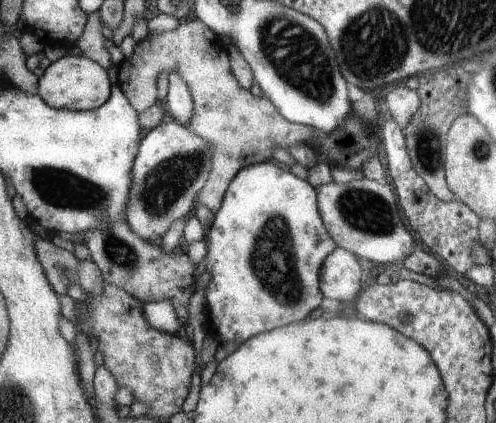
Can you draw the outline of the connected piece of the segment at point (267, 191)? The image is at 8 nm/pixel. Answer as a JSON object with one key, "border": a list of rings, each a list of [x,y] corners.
{"border":[[[262,161],[254,163],[242,168],[236,173],[236,176],[230,181],[226,192],[224,193],[220,208],[215,212],[215,218],[210,227],[207,241],[207,255],[203,263],[207,270],[211,273],[211,282],[205,290],[205,307],[206,307],[206,328],[211,336],[214,336],[220,343],[227,340],[237,343],[245,343],[250,337],[271,331],[276,327],[281,327],[290,323],[308,318],[310,312],[320,307],[322,298],[324,297],[320,288],[321,266],[324,259],[337,247],[337,244],[332,240],[330,234],[324,226],[324,221],[321,219],[316,189],[304,178],[297,177],[292,171],[286,172],[272,164],[270,161]]]}

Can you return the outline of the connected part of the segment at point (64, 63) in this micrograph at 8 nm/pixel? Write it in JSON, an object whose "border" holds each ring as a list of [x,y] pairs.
{"border":[[[70,54],[51,62],[44,69],[44,73],[38,81],[37,94],[46,101],[48,106],[55,109],[67,111],[89,111],[90,109],[102,106],[111,95],[112,82],[108,79],[108,73],[98,63],[90,58],[73,56]]]}

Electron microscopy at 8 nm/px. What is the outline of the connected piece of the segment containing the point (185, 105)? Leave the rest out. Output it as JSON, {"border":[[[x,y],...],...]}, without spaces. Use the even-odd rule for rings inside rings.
{"border":[[[178,73],[169,74],[165,109],[170,118],[189,126],[193,117],[193,98],[188,83]]]}

